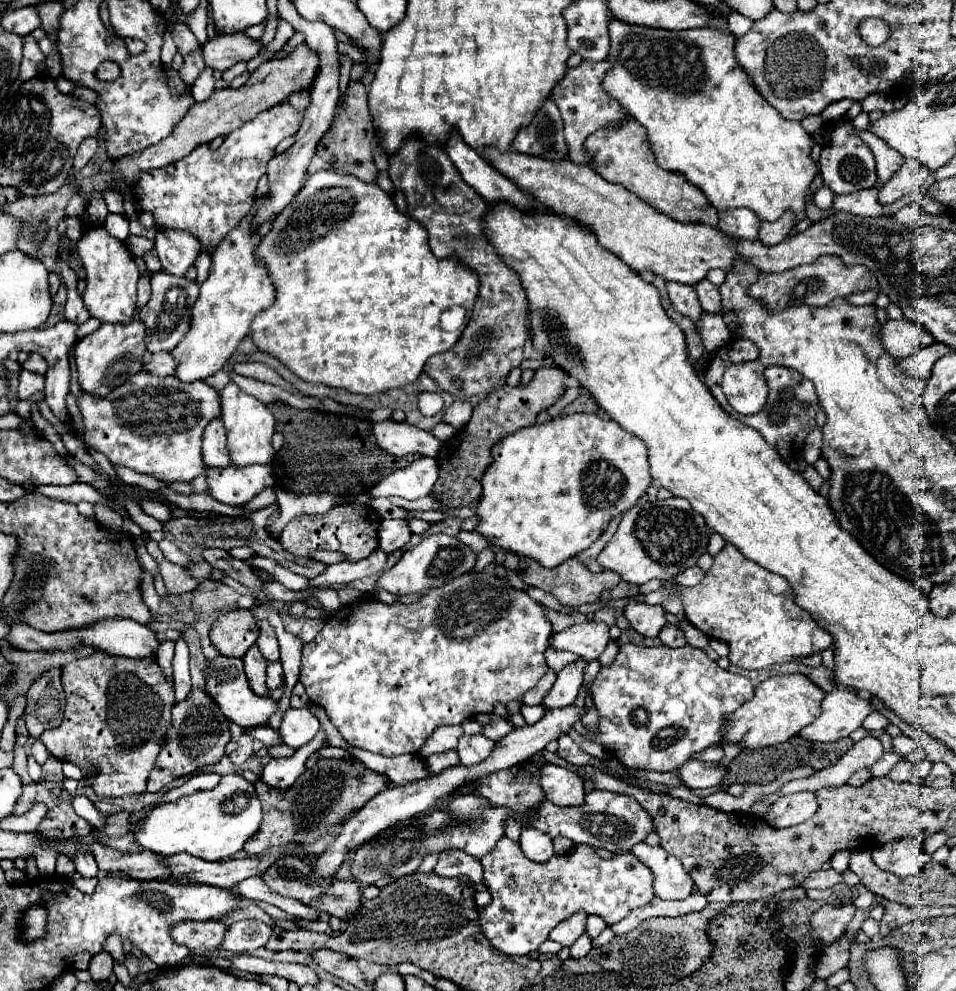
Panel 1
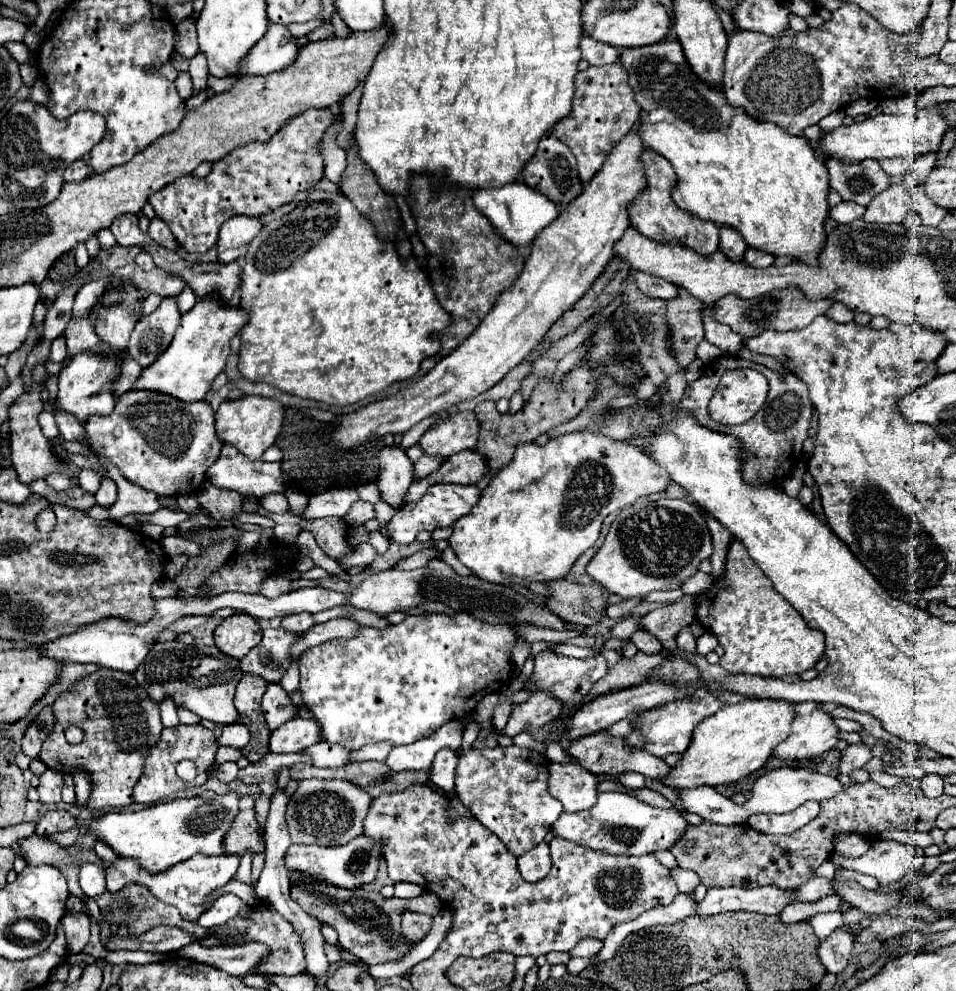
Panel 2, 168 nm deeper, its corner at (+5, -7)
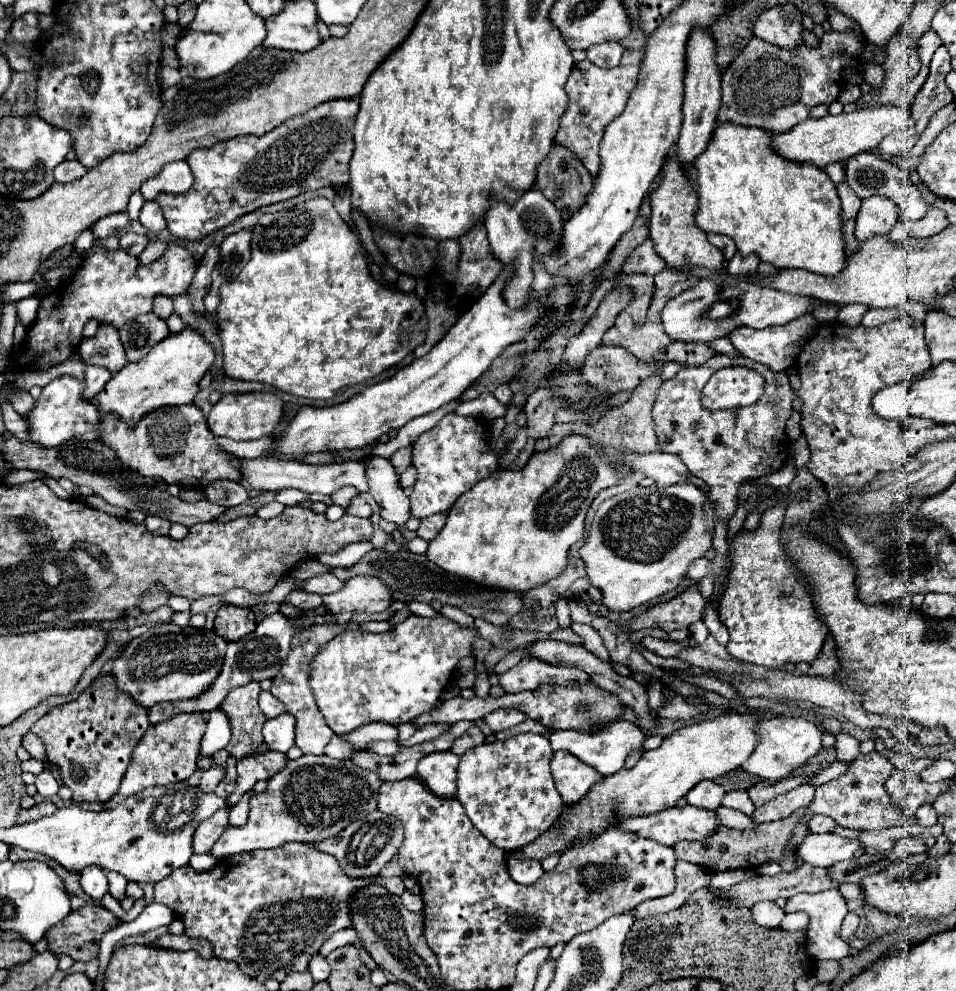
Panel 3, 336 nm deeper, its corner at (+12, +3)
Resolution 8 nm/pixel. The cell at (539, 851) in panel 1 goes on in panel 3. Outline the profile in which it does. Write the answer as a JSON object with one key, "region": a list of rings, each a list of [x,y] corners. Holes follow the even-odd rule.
{"region":[[[517,850],[509,852],[507,864],[509,864],[511,878],[519,884],[533,884],[543,876],[541,862],[537,862],[535,858],[521,858],[521,854]]]}

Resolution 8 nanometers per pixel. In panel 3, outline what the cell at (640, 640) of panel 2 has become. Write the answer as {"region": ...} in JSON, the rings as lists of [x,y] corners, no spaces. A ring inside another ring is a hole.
{"region":[[[645,636],[641,640],[641,644],[651,650],[653,654],[657,656],[663,656],[663,658],[669,658],[669,656],[675,656],[679,650],[683,650],[687,644],[685,642],[665,642],[665,640],[659,640],[659,638],[651,638],[651,636]]]}

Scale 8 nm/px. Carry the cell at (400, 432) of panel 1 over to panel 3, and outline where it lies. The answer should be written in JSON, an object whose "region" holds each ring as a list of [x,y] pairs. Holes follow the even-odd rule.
{"region":[[[373,456],[367,462],[369,494],[381,506],[381,518],[405,526],[409,520],[409,498],[403,494],[397,472],[389,458]]]}

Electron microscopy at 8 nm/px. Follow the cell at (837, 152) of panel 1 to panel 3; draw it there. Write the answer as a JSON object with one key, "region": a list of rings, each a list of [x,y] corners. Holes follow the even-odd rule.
{"region":[[[861,152],[849,160],[845,160],[845,184],[849,184],[849,188],[859,196],[859,198],[869,198],[875,194],[887,196],[891,200],[897,202],[899,206],[899,218],[901,220],[909,220],[915,222],[919,218],[925,216],[927,206],[917,190],[917,186],[909,180],[909,176],[903,172],[903,168],[899,168],[897,164],[879,158],[873,152]]]}

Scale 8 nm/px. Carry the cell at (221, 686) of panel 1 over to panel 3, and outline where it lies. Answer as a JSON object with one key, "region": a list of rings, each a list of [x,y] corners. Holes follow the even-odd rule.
{"region":[[[173,622],[159,624],[127,644],[121,660],[117,660],[113,668],[113,676],[117,676],[117,686],[129,692],[133,700],[145,708],[151,708],[157,702],[193,700],[207,692],[221,674],[225,648],[227,642],[213,630],[181,628]]]}

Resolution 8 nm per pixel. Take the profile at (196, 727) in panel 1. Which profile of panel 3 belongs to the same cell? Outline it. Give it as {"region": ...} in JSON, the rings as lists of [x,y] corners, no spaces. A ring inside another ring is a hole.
{"region":[[[189,712],[189,714],[177,714],[161,724],[149,726],[149,730],[143,734],[141,742],[133,750],[131,764],[127,768],[127,774],[123,776],[123,782],[119,786],[119,792],[105,804],[105,808],[113,808],[127,800],[129,796],[151,788],[151,786],[167,786],[175,782],[187,780],[195,770],[195,762],[199,758],[199,748],[201,748],[201,738],[205,734],[205,718],[203,714]]]}

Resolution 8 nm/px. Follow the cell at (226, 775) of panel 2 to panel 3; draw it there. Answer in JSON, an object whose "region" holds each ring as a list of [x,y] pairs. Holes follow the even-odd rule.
{"region":[[[213,766],[213,768],[209,768],[209,770],[203,772],[203,778],[201,778],[201,784],[199,784],[199,786],[201,786],[205,792],[213,792],[215,786],[225,778],[225,774],[227,774],[225,768]]]}

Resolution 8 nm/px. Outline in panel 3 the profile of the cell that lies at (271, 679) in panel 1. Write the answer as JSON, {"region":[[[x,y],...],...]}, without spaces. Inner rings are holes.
{"region":[[[265,690],[259,694],[259,708],[267,718],[275,718],[285,712],[285,706],[271,692],[265,692]]]}

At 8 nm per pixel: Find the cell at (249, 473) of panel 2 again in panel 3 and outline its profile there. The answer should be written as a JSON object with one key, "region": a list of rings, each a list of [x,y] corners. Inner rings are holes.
{"region":[[[237,458],[241,478],[247,480],[257,492],[267,490],[279,490],[279,488],[297,488],[301,492],[313,494],[331,494],[341,486],[355,486],[359,492],[367,492],[367,480],[365,480],[365,462],[335,462],[335,464],[303,464],[297,460],[277,460],[277,458]]]}

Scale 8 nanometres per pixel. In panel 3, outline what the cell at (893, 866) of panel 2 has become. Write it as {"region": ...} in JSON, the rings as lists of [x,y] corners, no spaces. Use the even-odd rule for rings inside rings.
{"region":[[[807,834],[803,844],[797,848],[797,856],[811,866],[829,868],[837,862],[851,860],[855,852],[863,848],[861,840],[841,838],[837,834]]]}

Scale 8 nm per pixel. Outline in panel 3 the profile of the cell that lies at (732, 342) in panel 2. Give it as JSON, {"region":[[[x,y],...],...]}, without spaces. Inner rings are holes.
{"region":[[[807,312],[805,316],[793,320],[793,322],[785,324],[785,326],[773,326],[773,328],[763,328],[763,330],[753,330],[753,328],[745,328],[745,326],[735,328],[733,332],[729,332],[727,338],[731,340],[731,344],[735,346],[735,350],[741,356],[747,356],[747,358],[751,358],[755,362],[761,362],[761,364],[769,366],[775,372],[779,372],[779,370],[783,372],[785,368],[793,366],[793,362],[795,362],[795,358],[797,358],[797,354],[801,350],[801,344],[809,336],[813,336],[815,328],[817,328],[817,320],[813,318],[811,312]]]}

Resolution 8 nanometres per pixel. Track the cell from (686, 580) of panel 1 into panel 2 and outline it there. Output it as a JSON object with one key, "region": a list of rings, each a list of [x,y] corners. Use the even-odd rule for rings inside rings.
{"region":[[[696,572],[692,578],[688,578],[682,584],[682,592],[684,594],[702,594],[704,590],[708,590],[708,586],[714,584],[714,576],[712,574],[704,574],[704,572]]]}

